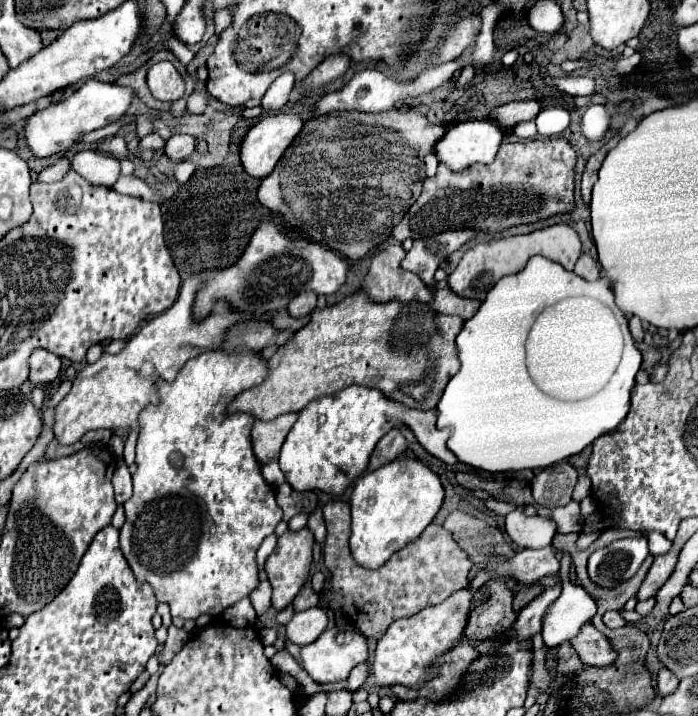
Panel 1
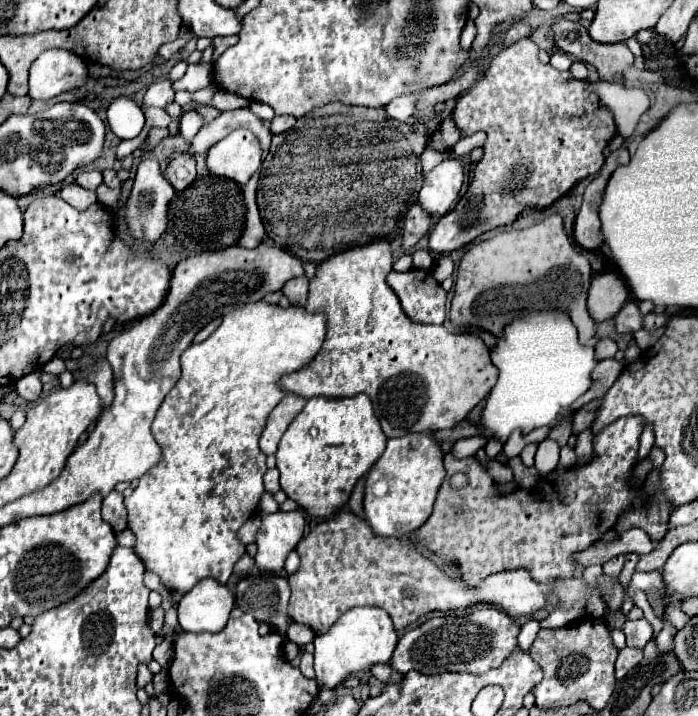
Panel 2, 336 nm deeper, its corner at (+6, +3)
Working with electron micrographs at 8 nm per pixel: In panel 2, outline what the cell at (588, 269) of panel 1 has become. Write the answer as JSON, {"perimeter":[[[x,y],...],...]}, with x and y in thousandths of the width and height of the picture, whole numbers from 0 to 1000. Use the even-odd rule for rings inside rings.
{"perimeter":[[[857,383],[845,394],[842,436],[854,450],[862,450],[868,444],[877,444],[900,419],[900,413],[900,402],[885,383]]]}

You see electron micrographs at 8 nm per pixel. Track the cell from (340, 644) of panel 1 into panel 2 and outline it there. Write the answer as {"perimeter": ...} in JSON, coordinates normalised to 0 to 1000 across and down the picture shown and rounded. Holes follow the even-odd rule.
{"perimeter":[[[501,849],[501,855],[490,858],[470,883],[450,891],[450,936],[456,958],[461,964],[476,964],[516,936],[544,925],[559,925],[567,897],[567,880],[547,849]]]}

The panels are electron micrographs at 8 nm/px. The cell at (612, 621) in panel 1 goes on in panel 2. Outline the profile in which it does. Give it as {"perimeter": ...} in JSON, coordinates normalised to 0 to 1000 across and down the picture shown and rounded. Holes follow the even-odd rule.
{"perimeter":[[[920,863],[920,866],[897,866],[891,874],[891,883],[897,888],[897,902],[905,905],[923,905],[926,897],[934,891],[934,874]]]}

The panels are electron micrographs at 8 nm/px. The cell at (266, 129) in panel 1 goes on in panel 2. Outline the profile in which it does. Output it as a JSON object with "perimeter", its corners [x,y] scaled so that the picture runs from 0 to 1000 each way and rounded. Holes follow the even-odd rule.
{"perimeter":[[[335,182],[298,209],[301,243],[352,257],[375,229],[375,204],[358,182]]]}

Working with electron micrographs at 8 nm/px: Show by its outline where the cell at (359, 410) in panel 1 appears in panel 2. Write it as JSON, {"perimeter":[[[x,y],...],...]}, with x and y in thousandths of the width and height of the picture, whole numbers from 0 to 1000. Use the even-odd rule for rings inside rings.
{"perimeter":[[[524,550],[507,556],[450,553],[401,615],[395,631],[401,679],[413,696],[424,698],[441,718],[473,721],[499,701],[513,668],[519,668],[550,631],[550,617],[553,609]]]}

